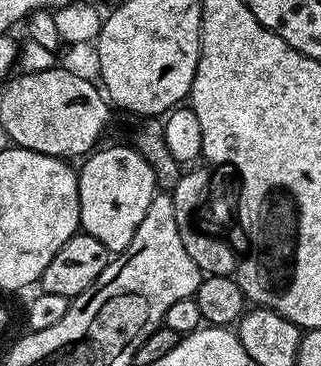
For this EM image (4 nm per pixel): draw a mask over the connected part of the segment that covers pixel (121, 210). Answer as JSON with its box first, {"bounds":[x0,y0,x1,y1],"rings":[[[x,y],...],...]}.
{"bounds":[77,144,156,255],"rings":[[[129,144],[126,145],[110,145],[107,149],[99,148],[91,152],[81,162],[82,169],[77,170],[78,198],[80,199],[78,224],[81,232],[92,235],[92,239],[100,239],[100,243],[104,243],[104,247],[114,255],[122,253],[128,247],[128,243],[132,243],[136,235],[136,227],[144,223],[144,215],[148,215],[148,207],[156,192],[152,167],[148,167],[148,163],[138,154],[137,149]]]}

